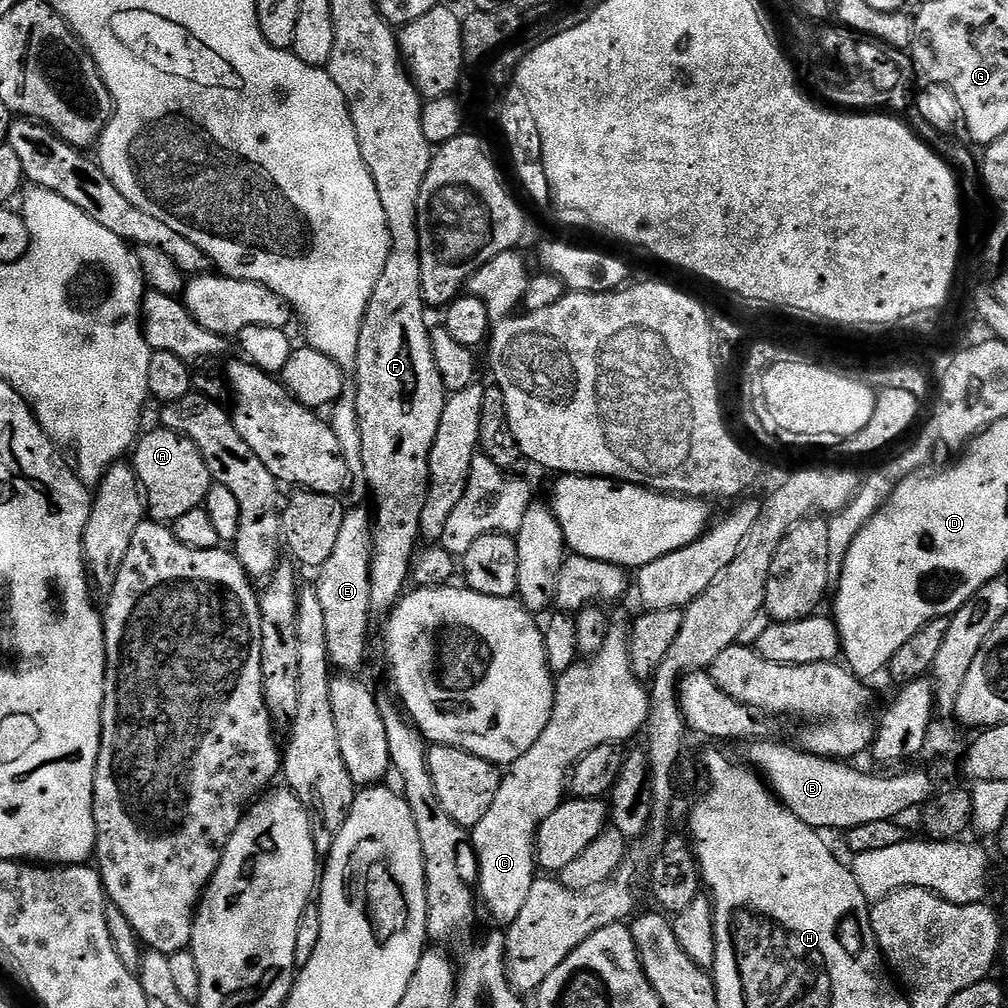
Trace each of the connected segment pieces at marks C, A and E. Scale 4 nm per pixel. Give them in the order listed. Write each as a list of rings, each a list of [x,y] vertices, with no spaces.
[[[614,626],[610,630],[610,634],[602,646],[602,650],[598,650],[587,658],[577,659],[576,663],[571,664],[565,672],[559,673],[555,685],[556,700],[552,704],[552,716],[548,720],[546,730],[542,730],[542,734],[538,734],[538,742],[534,742],[534,746],[530,746],[530,750],[526,750],[526,754],[522,754],[522,758],[518,758],[512,764],[507,765],[506,771],[503,773],[500,785],[498,786],[498,794],[494,794],[494,802],[490,802],[490,810],[486,810],[486,818],[482,818],[482,822],[478,822],[475,828],[471,829],[470,832],[470,844],[476,847],[476,860],[480,863],[480,888],[478,884],[478,896],[482,901],[483,907],[484,904],[488,907],[489,914],[492,915],[501,926],[510,925],[514,922],[514,918],[518,918],[523,904],[526,903],[526,897],[530,895],[530,886],[534,886],[534,882],[538,878],[536,832],[539,831],[542,822],[546,822],[546,818],[550,818],[550,814],[554,814],[554,810],[558,810],[558,806],[564,803],[566,793],[570,788],[572,769],[575,768],[582,757],[586,754],[590,754],[590,750],[594,750],[594,746],[602,746],[603,744],[623,745],[625,743],[624,740],[630,739],[631,736],[636,736],[639,732],[641,735],[641,733],[645,731],[648,723],[648,711],[652,706],[649,689],[646,687],[645,681],[641,679],[636,669],[632,666],[629,633],[625,631],[625,629],[623,632],[620,626]]]
[[[163,426],[147,432],[134,445],[136,477],[140,480],[151,515],[160,522],[175,522],[186,514],[186,510],[199,508],[207,501],[208,490],[214,483],[214,473],[204,461],[199,446],[187,436]]]
[[[349,507],[344,513],[342,531],[338,534],[338,542],[326,562],[318,569],[320,578],[314,582],[314,587],[322,602],[322,616],[326,626],[326,642],[328,643],[328,658],[337,669],[348,674],[359,673],[364,664],[364,655],[368,652],[368,623],[372,620],[374,605],[370,586],[372,585],[372,554],[374,551],[374,516],[364,508]]]

